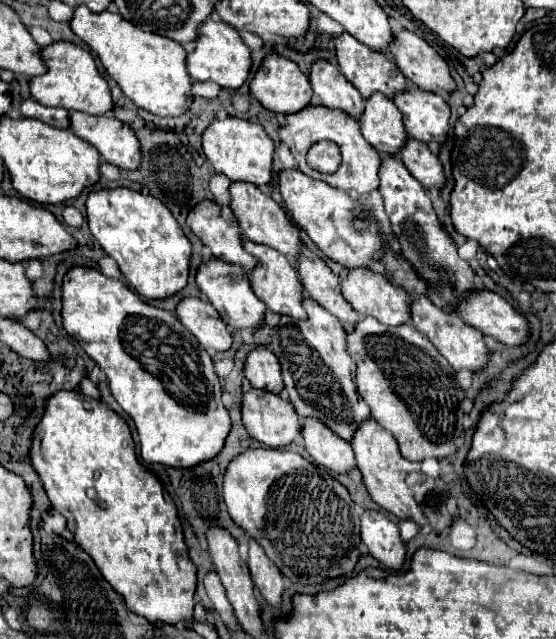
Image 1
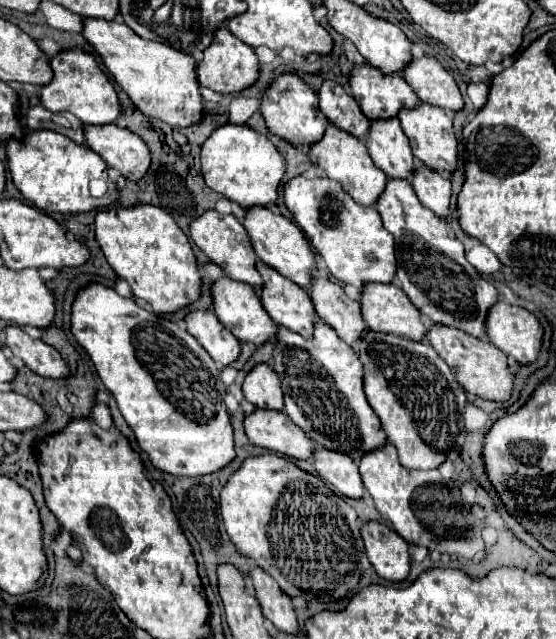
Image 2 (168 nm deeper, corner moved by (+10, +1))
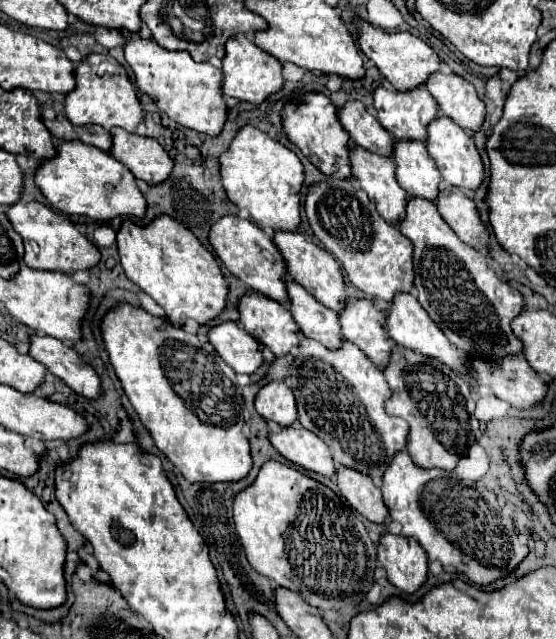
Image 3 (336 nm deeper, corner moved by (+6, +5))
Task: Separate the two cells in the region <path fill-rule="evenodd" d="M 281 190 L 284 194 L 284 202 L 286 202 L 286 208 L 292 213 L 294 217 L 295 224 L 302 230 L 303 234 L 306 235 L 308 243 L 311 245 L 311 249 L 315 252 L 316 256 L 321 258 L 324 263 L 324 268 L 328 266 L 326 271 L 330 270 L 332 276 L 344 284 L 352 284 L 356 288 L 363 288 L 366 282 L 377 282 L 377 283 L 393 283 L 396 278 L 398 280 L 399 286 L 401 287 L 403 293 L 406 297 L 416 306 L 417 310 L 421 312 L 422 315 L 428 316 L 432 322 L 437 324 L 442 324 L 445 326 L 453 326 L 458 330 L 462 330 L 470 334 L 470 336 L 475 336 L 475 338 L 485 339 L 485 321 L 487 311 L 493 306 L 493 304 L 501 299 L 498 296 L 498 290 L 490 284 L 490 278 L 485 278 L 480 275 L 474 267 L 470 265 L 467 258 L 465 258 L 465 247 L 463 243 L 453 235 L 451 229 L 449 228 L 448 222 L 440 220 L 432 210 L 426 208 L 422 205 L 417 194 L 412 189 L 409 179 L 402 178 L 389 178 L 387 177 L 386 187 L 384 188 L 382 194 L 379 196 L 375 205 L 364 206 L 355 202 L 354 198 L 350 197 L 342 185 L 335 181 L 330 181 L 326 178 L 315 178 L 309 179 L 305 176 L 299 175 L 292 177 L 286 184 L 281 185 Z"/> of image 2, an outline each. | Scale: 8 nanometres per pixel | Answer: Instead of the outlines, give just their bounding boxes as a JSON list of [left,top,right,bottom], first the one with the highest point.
[[280,175,397,288],[375,177,501,339]]

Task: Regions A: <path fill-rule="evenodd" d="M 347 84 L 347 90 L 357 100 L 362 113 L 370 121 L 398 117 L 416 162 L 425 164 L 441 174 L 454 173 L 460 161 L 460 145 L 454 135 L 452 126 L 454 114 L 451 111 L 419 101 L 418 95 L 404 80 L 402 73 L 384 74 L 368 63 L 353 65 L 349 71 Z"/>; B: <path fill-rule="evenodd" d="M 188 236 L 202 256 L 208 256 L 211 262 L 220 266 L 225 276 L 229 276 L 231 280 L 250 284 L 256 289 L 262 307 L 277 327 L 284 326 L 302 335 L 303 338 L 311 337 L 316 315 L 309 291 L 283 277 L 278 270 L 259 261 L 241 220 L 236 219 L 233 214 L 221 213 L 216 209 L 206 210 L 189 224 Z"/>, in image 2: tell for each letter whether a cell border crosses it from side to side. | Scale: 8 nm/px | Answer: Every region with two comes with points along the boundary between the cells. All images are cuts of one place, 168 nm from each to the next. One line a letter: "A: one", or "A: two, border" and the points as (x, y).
A: two, border (419, 101), (412, 108), (402, 108), (397, 113), (398, 116)
B: two, border (259, 261), (255, 267), (262, 278), (262, 283), (257, 289)

